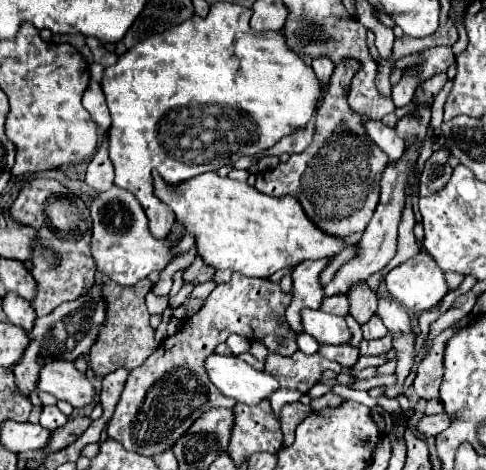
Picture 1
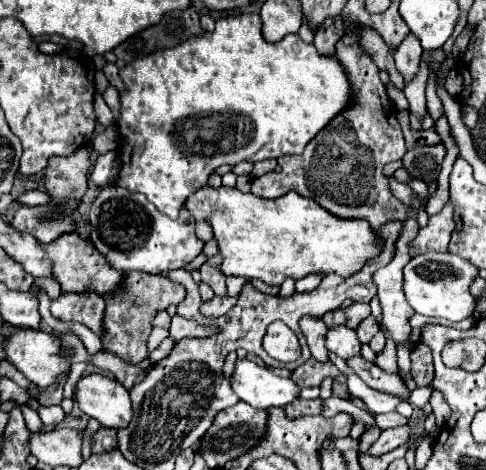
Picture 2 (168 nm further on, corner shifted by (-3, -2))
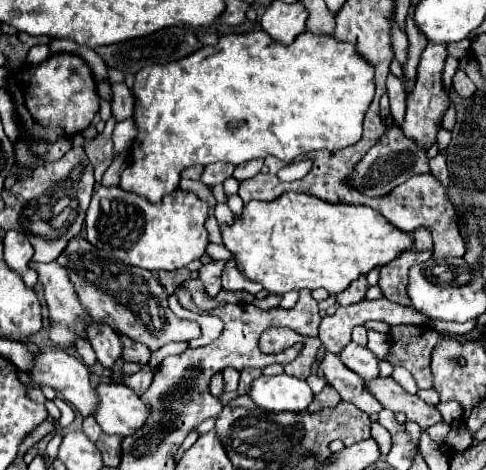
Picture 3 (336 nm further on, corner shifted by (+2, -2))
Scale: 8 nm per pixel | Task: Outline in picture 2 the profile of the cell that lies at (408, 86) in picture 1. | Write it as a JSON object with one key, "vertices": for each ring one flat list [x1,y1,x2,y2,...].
{"vertices":[[410,33,396,49,394,53,394,61,396,61,396,69,402,73,404,83,410,81,416,73,418,73,418,65,420,65,420,57,422,57,422,49,420,49,420,41]]}

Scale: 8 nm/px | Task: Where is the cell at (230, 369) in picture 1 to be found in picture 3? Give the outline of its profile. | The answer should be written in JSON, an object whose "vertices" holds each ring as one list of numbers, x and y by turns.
{"vertices":[[281,373,277,377,265,377,253,381,249,395,253,401,267,409,267,411,289,411,289,413,303,413,311,401,313,391,311,387,297,377]]}

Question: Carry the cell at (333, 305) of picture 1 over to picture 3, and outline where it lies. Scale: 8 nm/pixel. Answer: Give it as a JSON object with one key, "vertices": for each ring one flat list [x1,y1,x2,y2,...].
{"vertices":[[383,297,377,301,359,301,349,307,337,307,335,315,321,319,319,339,329,353,339,355,339,351,343,351,343,345,351,341,351,329,365,325,371,319,385,321,389,325,425,325,429,321,427,317,423,317,423,313,411,307,395,305]]}

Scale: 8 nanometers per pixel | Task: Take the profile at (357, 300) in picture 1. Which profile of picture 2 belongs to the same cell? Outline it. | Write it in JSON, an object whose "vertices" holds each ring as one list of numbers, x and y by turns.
{"vertices":[[370,315,370,317,366,317,358,327,356,327,356,333,358,333,358,339,362,341,362,343,368,343,376,333,380,331,380,325,378,325,378,321]]}

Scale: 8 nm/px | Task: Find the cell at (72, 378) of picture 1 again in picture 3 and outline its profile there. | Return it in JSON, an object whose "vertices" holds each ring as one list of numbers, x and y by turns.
{"vertices":[[101,383,97,385,97,393,101,405,95,413,95,419,107,435,129,437,129,433,135,433,143,427,143,421,147,421,147,413,151,413,151,405,147,405,127,385]]}

